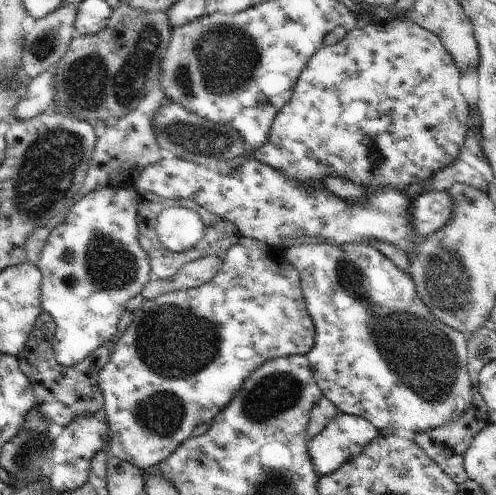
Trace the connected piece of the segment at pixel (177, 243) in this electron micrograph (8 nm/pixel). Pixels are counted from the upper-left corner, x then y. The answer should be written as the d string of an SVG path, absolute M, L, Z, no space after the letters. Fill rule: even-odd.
M174 206L166 208L158 215L155 231L164 248L185 254L204 238L206 224L197 212Z

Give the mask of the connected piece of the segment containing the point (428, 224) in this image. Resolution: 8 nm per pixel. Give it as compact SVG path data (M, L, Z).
M449 190L421 194L412 202L412 226L416 228L416 236L424 237L438 228L446 226L452 220L452 198Z

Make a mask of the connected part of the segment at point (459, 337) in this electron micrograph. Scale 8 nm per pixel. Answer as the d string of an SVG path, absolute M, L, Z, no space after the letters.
M298 244L285 250L286 260L296 268L301 276L301 287L306 306L314 326L316 336L312 350L307 357L314 372L314 380L324 397L328 398L340 413L356 415L368 420L374 428L381 433L384 430L396 430L397 433L412 435L414 432L426 432L428 428L448 426L450 422L458 420L472 404L472 380L467 367L468 348L467 335L444 324L440 319L434 318L428 307L422 302L420 295L415 292L412 277L404 270L400 270L384 253L371 244L344 244L342 247L332 244Z

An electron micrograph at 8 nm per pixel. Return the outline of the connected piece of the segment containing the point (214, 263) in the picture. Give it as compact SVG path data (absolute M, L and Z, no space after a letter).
M205 256L188 261L172 278L149 281L141 292L142 296L152 300L169 292L200 288L218 274L222 260L218 256Z

